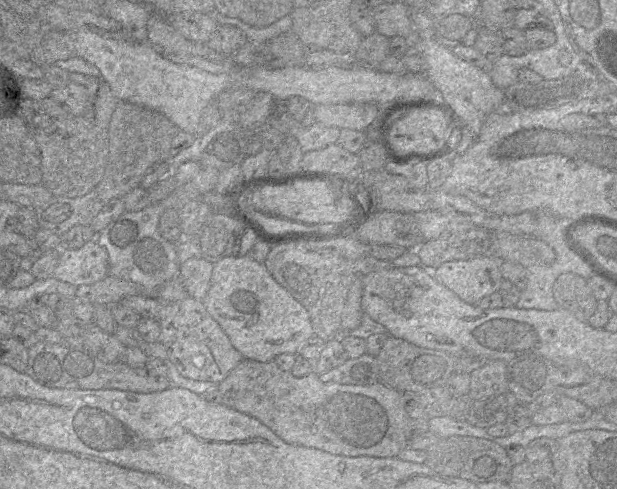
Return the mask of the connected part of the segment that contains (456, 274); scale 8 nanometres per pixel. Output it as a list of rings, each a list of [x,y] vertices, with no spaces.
[[[491,256],[447,261],[430,270],[433,277],[468,304],[496,292],[503,280],[500,262]]]

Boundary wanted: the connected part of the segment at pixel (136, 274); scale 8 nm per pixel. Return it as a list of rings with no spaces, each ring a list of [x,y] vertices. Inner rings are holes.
[[[164,198],[162,201],[156,202],[156,203],[151,203],[150,205],[144,207],[143,209],[139,211],[134,211],[134,212],[128,212],[125,211],[122,214],[120,214],[118,217],[116,217],[114,220],[112,220],[108,225],[106,225],[102,230],[99,232],[95,232],[95,240],[97,244],[102,247],[108,257],[108,274],[113,275],[115,277],[131,281],[135,284],[138,284],[141,287],[145,288],[155,288],[157,284],[160,284],[162,281],[166,280],[169,281],[175,277],[178,277],[179,274],[179,261],[177,258],[176,250],[175,250],[175,244],[170,243],[163,239],[158,231],[158,223],[159,223],[159,218],[162,214],[162,212],[165,210],[163,202],[166,200]]]

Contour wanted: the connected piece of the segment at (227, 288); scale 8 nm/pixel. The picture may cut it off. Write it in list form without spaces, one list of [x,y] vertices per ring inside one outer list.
[[[228,256],[213,263],[209,289],[202,303],[245,359],[269,362],[283,353],[299,354],[305,341],[314,335],[307,310],[276,282],[263,263],[248,256]]]

